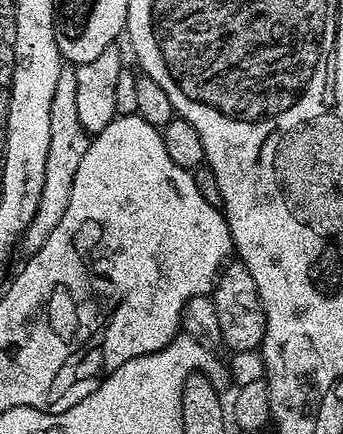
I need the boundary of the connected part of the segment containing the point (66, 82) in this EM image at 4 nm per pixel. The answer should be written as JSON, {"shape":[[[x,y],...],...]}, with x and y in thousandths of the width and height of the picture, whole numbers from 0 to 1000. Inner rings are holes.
{"shape":[[[181,150],[172,166],[172,194],[160,194],[160,221],[149,228],[149,332],[137,341],[137,387],[125,442],[114,456],[114,479],[73,530],[73,546],[55,567],[76,588],[99,585],[160,535],[160,516],[184,507],[184,488],[195,488],[195,461],[207,461],[207,433],[219,424],[219,396],[230,396],[230,378],[242,369],[242,350],[254,350],[265,325],[262,311],[230,286],[230,256],[219,242],[222,159],[210,150]]]}

